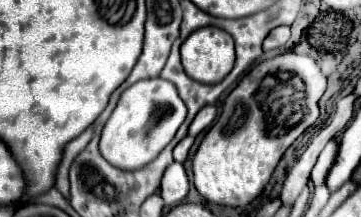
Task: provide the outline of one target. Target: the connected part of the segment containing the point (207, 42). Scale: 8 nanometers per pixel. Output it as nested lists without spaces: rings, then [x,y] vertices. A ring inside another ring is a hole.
[[[199,28],[181,44],[181,62],[193,80],[221,82],[235,64],[233,38],[221,28]]]

